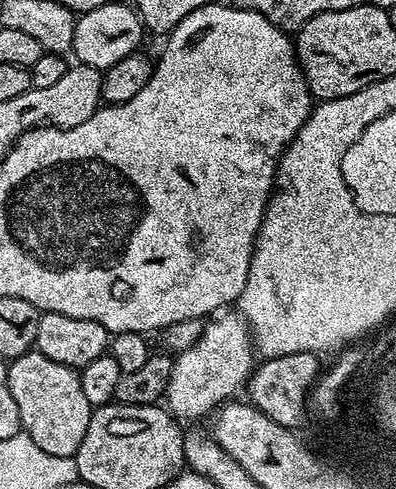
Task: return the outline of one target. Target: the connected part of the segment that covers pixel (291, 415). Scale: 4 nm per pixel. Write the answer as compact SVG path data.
M299 352L298 354L282 354L281 356L269 356L263 362L257 363L254 371L246 385L247 399L253 408L257 408L266 418L278 422L283 428L295 429L296 424L304 420L304 410L306 414L306 405L310 400L310 389L317 381L317 377L322 372L320 366L321 357L314 352Z

